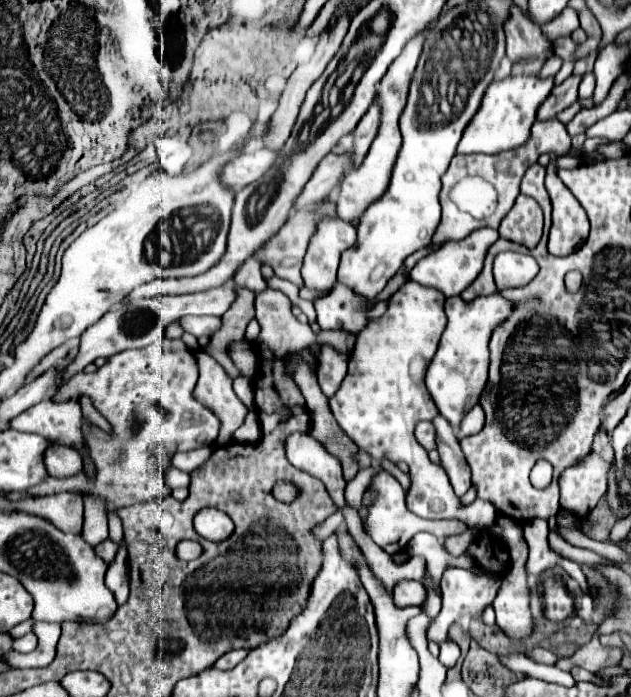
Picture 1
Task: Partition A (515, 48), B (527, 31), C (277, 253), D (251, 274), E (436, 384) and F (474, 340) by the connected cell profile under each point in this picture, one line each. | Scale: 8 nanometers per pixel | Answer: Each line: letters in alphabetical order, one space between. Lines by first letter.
A B
C
D
E F

